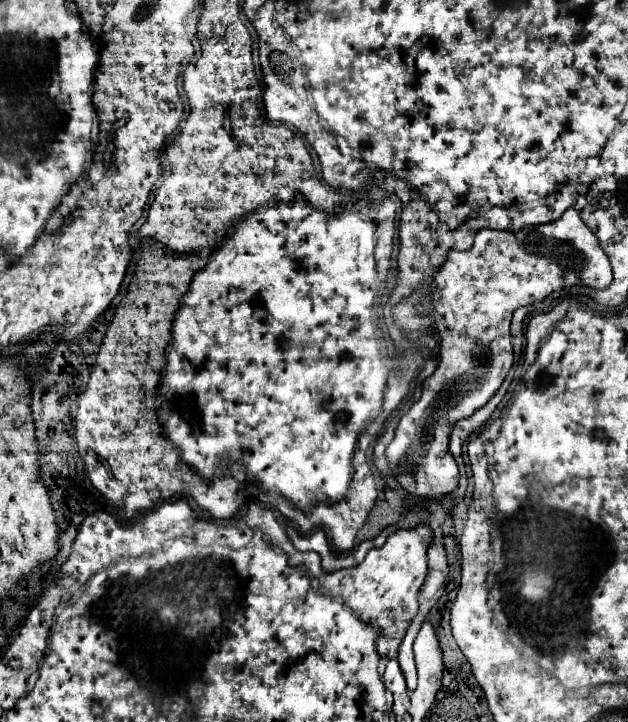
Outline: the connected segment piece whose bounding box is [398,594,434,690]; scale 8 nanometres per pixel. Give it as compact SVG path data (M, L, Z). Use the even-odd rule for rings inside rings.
M420 594L420 610L416 614L416 618L412 620L412 624L408 626L406 630L406 636L400 644L400 650L398 650L398 662L400 662L400 668L402 668L402 674L406 678L406 686L408 690L414 690L416 688L416 666L414 666L414 652L412 652L412 642L420 630L420 626L424 624L424 618L430 610L430 606L434 604L434 600L424 600L422 594Z

